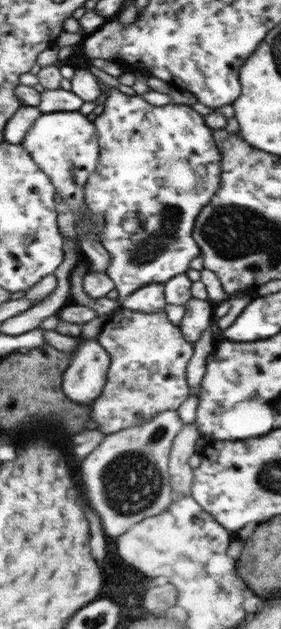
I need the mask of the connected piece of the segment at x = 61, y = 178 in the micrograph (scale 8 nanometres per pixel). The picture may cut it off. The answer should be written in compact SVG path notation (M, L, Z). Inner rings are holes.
M80 111L46 113L37 119L22 144L29 149L35 162L51 176L59 195L77 214L77 220L84 219L81 207L86 203L86 185L102 161L102 144L96 123Z

